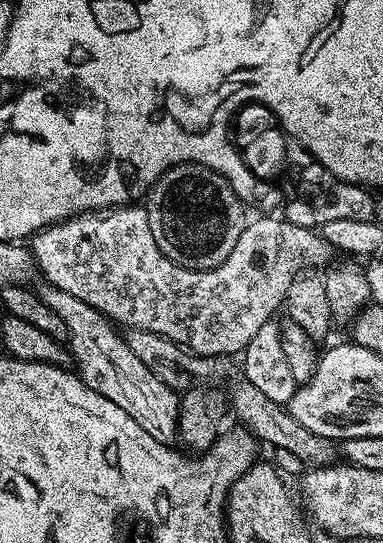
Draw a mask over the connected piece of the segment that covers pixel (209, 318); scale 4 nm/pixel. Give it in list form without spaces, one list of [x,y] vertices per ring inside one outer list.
[[[128,204],[126,206],[117,206],[106,212],[88,212],[69,218],[65,222],[56,223],[54,226],[47,226],[46,229],[39,231],[30,239],[29,249],[33,257],[35,257],[35,265],[38,273],[41,275],[42,281],[48,286],[56,286],[61,288],[61,292],[69,292],[73,296],[77,296],[77,300],[85,300],[85,304],[89,304],[89,308],[97,308],[97,312],[101,312],[112,323],[118,324],[123,328],[134,328],[144,330],[145,332],[153,332],[157,336],[165,336],[169,340],[173,340],[184,350],[189,350],[193,354],[200,356],[212,356],[211,354],[235,354],[238,355],[249,344],[249,340],[253,340],[253,336],[257,336],[257,332],[262,326],[268,325],[271,313],[275,309],[284,305],[287,289],[291,287],[292,282],[300,277],[304,272],[314,271],[315,266],[324,266],[324,268],[332,265],[333,251],[331,245],[324,240],[322,233],[316,232],[309,227],[298,227],[278,218],[259,218],[256,222],[248,221],[244,225],[241,236],[237,240],[237,245],[233,248],[233,252],[229,252],[229,256],[217,268],[212,270],[190,270],[184,266],[179,266],[175,262],[171,262],[161,252],[161,248],[157,248],[157,240],[153,240],[153,228],[149,228],[149,216],[146,209],[139,204]]]

